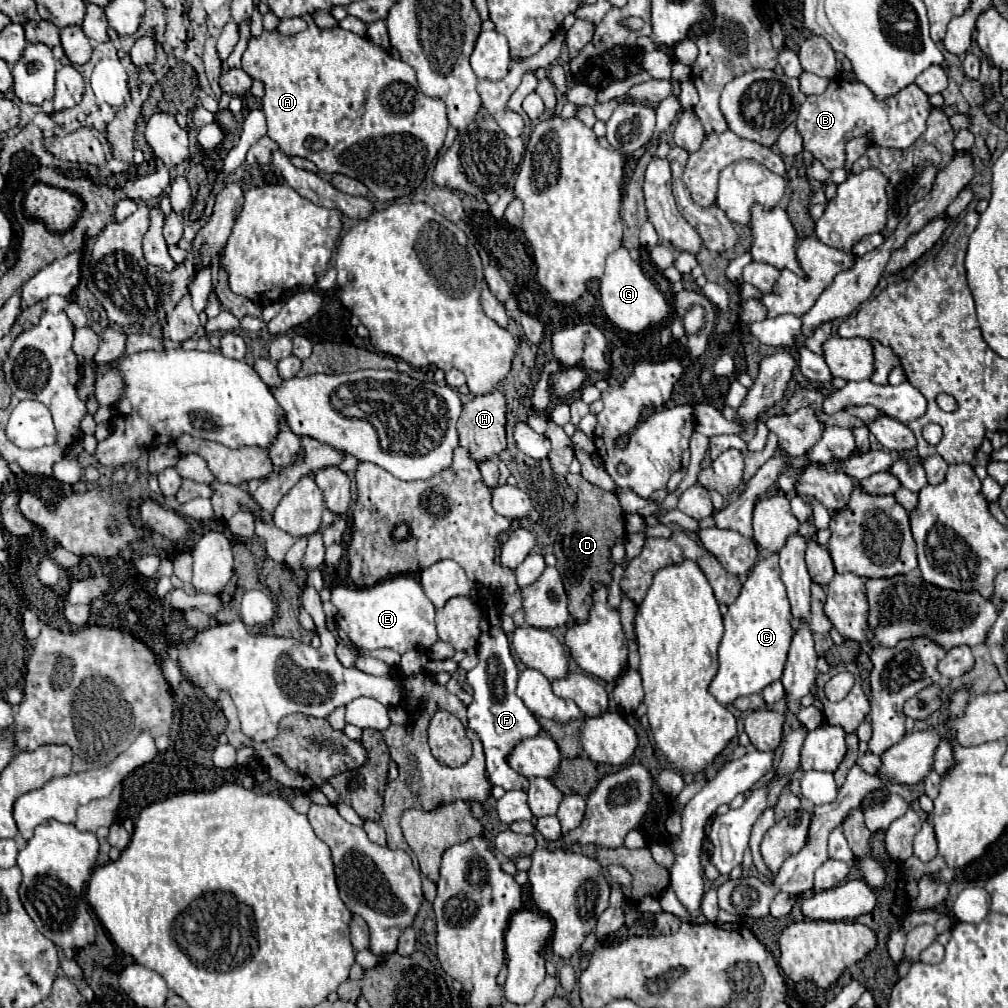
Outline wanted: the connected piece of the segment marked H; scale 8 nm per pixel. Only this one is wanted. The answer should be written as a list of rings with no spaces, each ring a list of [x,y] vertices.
[[[493,389],[491,393],[477,395],[463,405],[463,413],[457,423],[459,445],[467,447],[473,459],[485,461],[491,455],[499,455],[505,449],[505,397],[501,391]]]

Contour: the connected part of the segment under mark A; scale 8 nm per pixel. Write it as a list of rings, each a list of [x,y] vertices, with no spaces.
[[[315,23],[293,37],[285,37],[277,29],[263,31],[259,37],[249,39],[241,69],[251,75],[251,79],[263,81],[267,135],[279,143],[287,155],[305,157],[327,175],[343,173],[355,177],[365,183],[379,201],[413,193],[443,147],[445,131],[449,127],[445,103],[423,95],[417,87],[413,69],[401,59],[391,57],[367,37],[341,27],[319,29]]]

